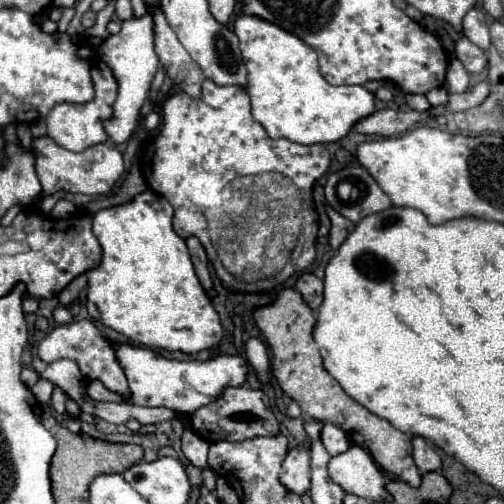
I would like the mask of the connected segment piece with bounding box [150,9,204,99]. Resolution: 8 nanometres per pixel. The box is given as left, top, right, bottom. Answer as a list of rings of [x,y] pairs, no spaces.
[[[150,9],[154,15],[154,33],[156,33],[156,51],[160,57],[160,65],[166,69],[168,77],[192,99],[200,99],[202,95],[202,83],[204,75],[198,63],[188,55],[188,51],[178,41],[176,33],[170,29],[170,25],[164,19],[164,13],[160,9]]]

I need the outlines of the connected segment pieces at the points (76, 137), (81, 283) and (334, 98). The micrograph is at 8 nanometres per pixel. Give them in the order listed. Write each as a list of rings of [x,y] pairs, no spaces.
[[[100,63],[96,69],[92,69],[92,81],[94,81],[94,99],[88,101],[88,103],[62,103],[62,105],[56,105],[48,117],[46,117],[46,125],[48,125],[48,137],[58,143],[60,147],[68,149],[68,151],[84,151],[92,145],[98,145],[98,143],[104,143],[108,139],[102,123],[112,115],[112,105],[116,101],[116,95],[118,95],[118,85],[116,85],[116,79],[112,75],[112,71]]]
[[[78,275],[78,277],[76,277],[60,295],[58,295],[60,303],[62,303],[62,305],[70,305],[70,303],[78,297],[78,293],[80,293],[82,289],[86,289],[86,285],[88,285],[86,275]]]
[[[238,17],[234,21],[234,33],[240,39],[240,51],[248,69],[248,85],[246,91],[252,99],[252,115],[256,121],[264,125],[272,139],[290,139],[300,145],[316,145],[316,143],[336,143],[346,137],[352,127],[374,113],[374,95],[362,85],[344,85],[332,87],[328,85],[318,69],[318,57],[312,47],[302,43],[302,39],[266,23],[258,17]]]

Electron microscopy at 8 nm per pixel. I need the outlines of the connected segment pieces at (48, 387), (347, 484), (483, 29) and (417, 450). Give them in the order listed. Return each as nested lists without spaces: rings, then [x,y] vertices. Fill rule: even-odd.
[[[38,379],[38,383],[34,387],[30,387],[30,391],[34,393],[34,397],[40,401],[40,403],[50,403],[50,395],[52,395],[52,389],[54,385],[46,379]]]
[[[352,445],[346,453],[332,457],[328,473],[332,481],[350,495],[358,495],[370,501],[392,501],[392,495],[384,487],[384,473],[358,445]]]
[[[472,9],[466,13],[464,17],[464,35],[478,45],[484,53],[488,53],[490,47],[490,33],[488,33],[488,25],[486,25],[486,17],[482,11]]]
[[[414,437],[414,463],[418,465],[420,473],[432,473],[432,471],[438,471],[442,467],[442,461],[440,461],[440,455],[426,443],[426,439],[422,437]]]

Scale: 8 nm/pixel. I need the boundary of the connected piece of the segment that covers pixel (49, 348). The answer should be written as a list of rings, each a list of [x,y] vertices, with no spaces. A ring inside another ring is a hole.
[[[74,321],[68,325],[58,325],[56,329],[52,329],[46,339],[40,343],[38,349],[38,357],[46,363],[52,363],[56,359],[72,359],[78,363],[80,373],[88,379],[88,381],[100,381],[106,389],[122,395],[122,397],[130,397],[130,389],[126,385],[126,375],[124,369],[120,367],[114,347],[112,343],[100,333],[100,329],[92,323],[92,321]]]

